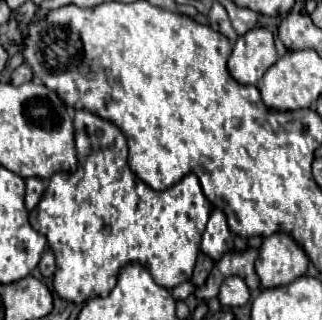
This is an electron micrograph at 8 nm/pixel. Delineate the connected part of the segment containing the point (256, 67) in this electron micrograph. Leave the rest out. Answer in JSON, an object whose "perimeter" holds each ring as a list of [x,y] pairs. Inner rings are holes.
{"perimeter":[[[257,26],[247,34],[239,36],[229,56],[229,72],[241,84],[257,84],[269,66],[277,62],[273,34]]]}

